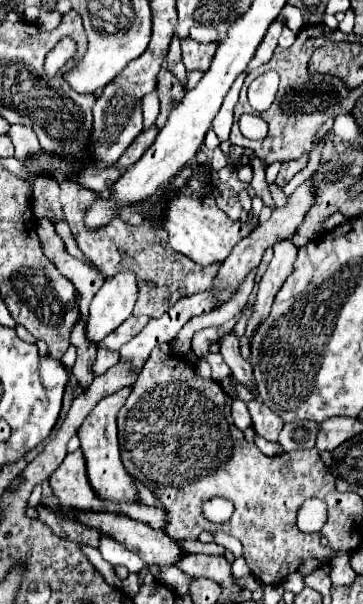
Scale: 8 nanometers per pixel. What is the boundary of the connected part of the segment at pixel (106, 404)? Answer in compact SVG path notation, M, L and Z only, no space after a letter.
M126 387L114 395L104 397L92 411L90 415L84 419L84 423L78 429L78 437L80 437L80 449L84 453L86 459L86 475L88 475L88 483L94 489L94 493L100 499L106 501L114 501L114 503L136 503L138 499L138 489L134 485L134 479L124 471L124 465L120 461L120 451L118 451L118 429L116 429L116 415L120 411L120 407L124 405L126 397L130 395L132 387Z

